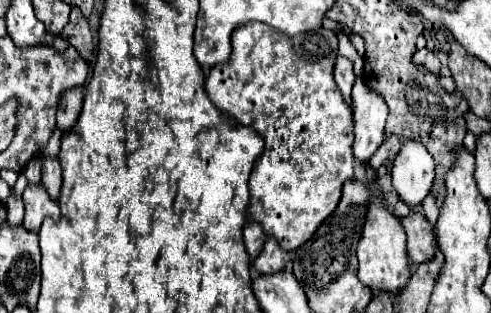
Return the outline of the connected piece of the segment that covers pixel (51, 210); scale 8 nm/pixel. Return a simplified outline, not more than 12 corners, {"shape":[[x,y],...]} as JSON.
{"shape":[[41,184],[23,192],[27,230],[39,230],[45,216],[59,220],[59,204]]}

